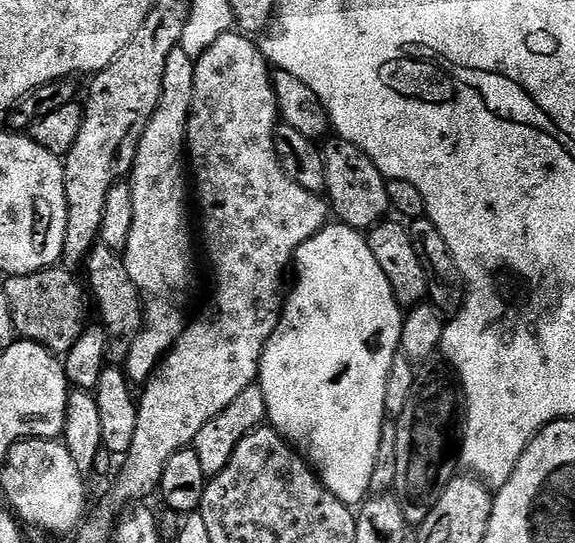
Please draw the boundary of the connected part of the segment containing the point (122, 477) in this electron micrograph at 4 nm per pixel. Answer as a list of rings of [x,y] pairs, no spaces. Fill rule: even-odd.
[[[227,32],[221,35],[195,61],[195,95],[193,97],[193,107],[191,108],[191,118],[187,124],[186,152],[189,154],[190,172],[191,169],[195,172],[195,181],[193,177],[193,193],[194,196],[195,193],[199,196],[199,217],[203,220],[203,237],[201,233],[201,241],[202,244],[203,241],[207,244],[208,259],[215,261],[215,277],[219,280],[219,310],[216,311],[215,318],[212,321],[205,322],[204,325],[195,325],[195,323],[188,324],[167,356],[160,361],[159,367],[155,370],[151,380],[142,386],[143,397],[141,393],[137,401],[139,407],[137,411],[137,435],[133,435],[131,450],[125,454],[124,461],[127,462],[124,465],[122,462],[121,468],[114,478],[114,481],[116,480],[115,486],[111,489],[111,499],[114,502],[114,507],[119,509],[118,511],[126,510],[132,503],[142,502],[139,500],[142,497],[149,496],[151,492],[154,494],[158,490],[159,480],[165,471],[165,463],[169,463],[169,459],[173,455],[177,455],[177,451],[194,446],[195,440],[197,439],[197,431],[201,431],[201,427],[205,427],[205,423],[209,423],[209,419],[221,415],[221,411],[225,411],[225,407],[229,407],[229,403],[233,403],[233,399],[237,399],[237,395],[241,395],[241,391],[245,391],[245,387],[256,384],[259,376],[259,363],[263,360],[263,353],[267,350],[268,343],[270,343],[271,338],[275,336],[279,329],[279,319],[285,304],[283,272],[286,271],[287,264],[290,261],[292,264],[296,260],[300,247],[311,237],[317,236],[329,221],[329,218],[327,218],[327,213],[329,217],[328,202],[320,194],[310,193],[305,187],[301,187],[301,183],[289,179],[289,175],[285,175],[285,171],[281,167],[279,156],[275,150],[275,126],[280,124],[281,118],[279,115],[279,100],[275,94],[273,84],[273,69],[266,55],[264,55],[262,48],[256,42],[254,45],[251,41],[254,40],[242,32]]]

